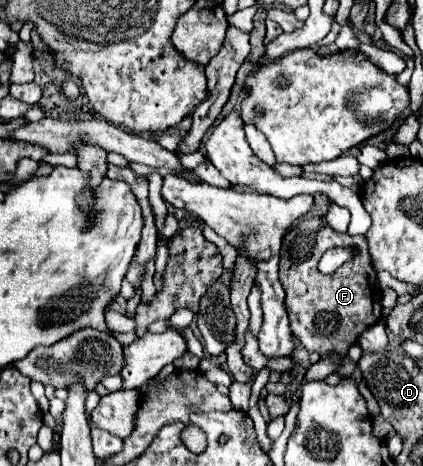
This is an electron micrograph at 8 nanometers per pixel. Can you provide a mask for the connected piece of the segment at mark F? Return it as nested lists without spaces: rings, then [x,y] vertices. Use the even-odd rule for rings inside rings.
[[[320,215],[302,217],[286,231],[282,239],[280,283],[286,291],[290,329],[310,353],[336,353],[338,357],[346,357],[348,349],[358,341],[360,333],[382,317],[376,271],[372,271],[368,249],[362,241],[362,235],[350,237],[334,231],[324,223]],[[328,247],[354,247],[354,259],[350,259],[350,263],[344,263],[344,267],[334,271],[332,275],[324,275],[316,265]]]

